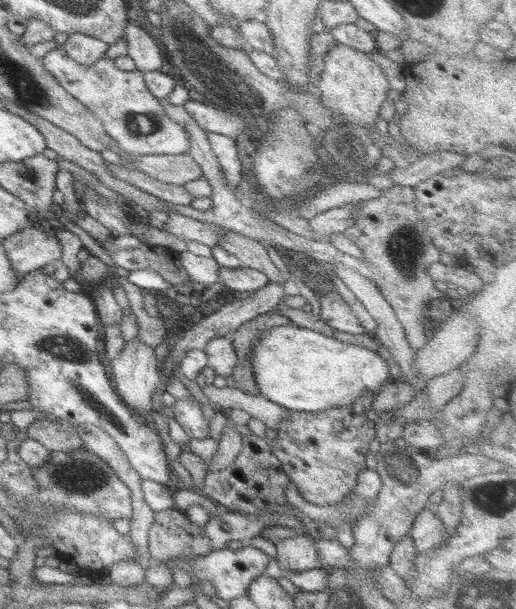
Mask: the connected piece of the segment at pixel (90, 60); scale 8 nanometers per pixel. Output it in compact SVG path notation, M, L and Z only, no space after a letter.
M69 34L60 46L77 65L89 67L102 58L108 45L84 34Z

